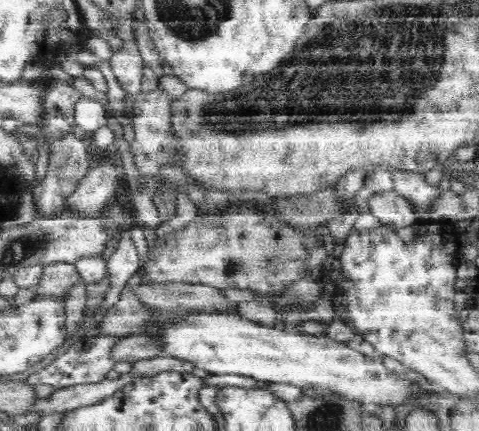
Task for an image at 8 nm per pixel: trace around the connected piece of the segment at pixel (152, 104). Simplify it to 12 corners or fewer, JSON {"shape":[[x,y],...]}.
{"shape":[[158,84],[133,103],[136,166],[148,178],[183,171],[178,99]]}

